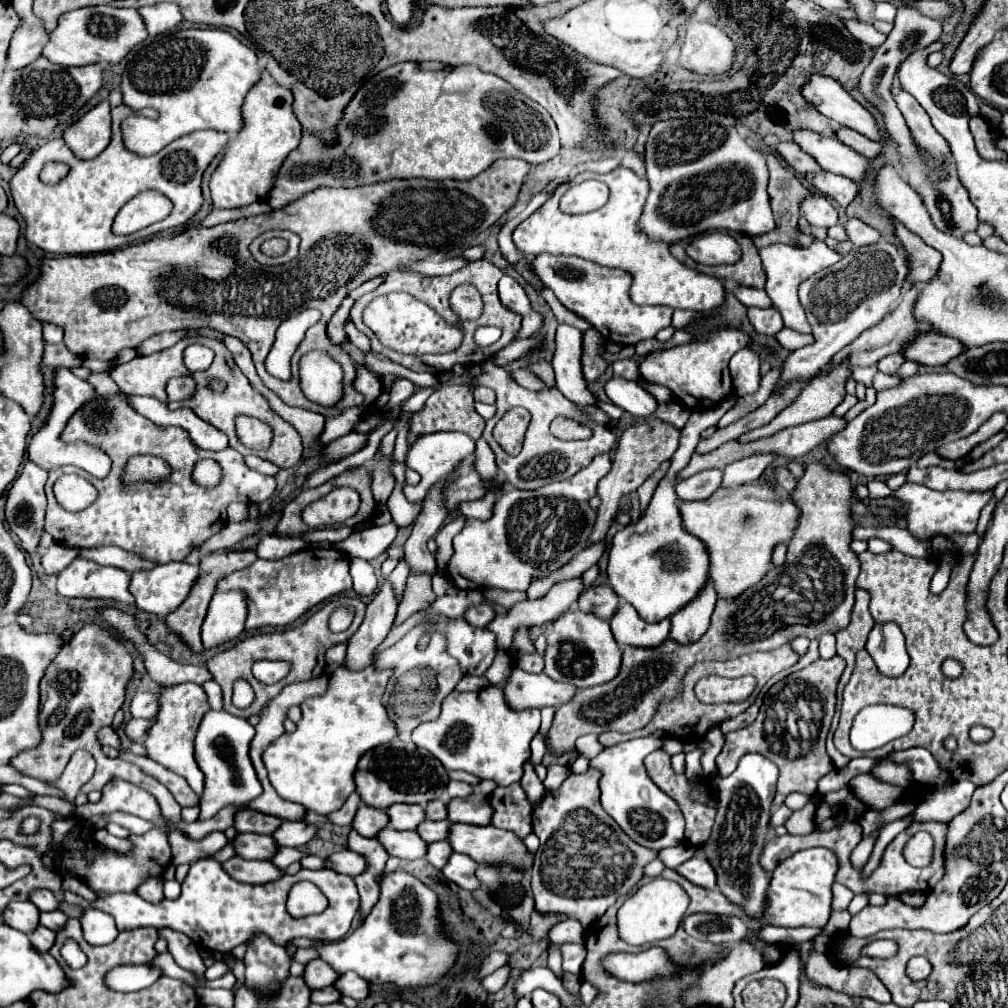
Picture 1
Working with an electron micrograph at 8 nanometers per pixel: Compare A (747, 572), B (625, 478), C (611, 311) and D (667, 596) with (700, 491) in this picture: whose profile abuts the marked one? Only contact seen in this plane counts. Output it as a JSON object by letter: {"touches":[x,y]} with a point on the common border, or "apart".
{"A":{"touches":[703,499]},"B":"apart","C":"apart","D":{"touches":[676,492]}}

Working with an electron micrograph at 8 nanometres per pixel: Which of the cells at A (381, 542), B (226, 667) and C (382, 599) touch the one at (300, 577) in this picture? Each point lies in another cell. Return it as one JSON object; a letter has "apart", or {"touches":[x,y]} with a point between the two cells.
{"A":{"touches":[342,551]},"B":{"touches":[257,630]},"C":"apart"}

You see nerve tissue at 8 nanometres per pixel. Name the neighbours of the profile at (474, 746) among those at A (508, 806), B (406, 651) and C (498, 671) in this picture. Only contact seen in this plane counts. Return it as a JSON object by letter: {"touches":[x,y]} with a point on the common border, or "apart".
{"A":{"touches":[508,785]},"B":{"touches":[434,718]},"C":{"touches":[496,686]}}

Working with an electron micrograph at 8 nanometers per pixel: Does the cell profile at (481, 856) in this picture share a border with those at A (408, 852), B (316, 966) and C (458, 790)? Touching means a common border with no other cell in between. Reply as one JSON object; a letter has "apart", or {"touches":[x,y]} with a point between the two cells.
{"A":"apart","B":"apart","C":"apart"}

